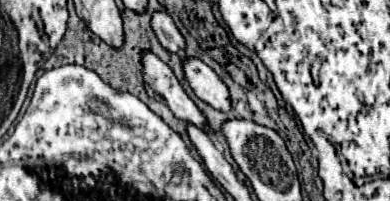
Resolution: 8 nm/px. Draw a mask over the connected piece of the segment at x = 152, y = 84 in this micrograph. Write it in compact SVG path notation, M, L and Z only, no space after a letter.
M141 51L141 67L143 67L145 91L149 97L165 103L177 119L193 123L193 125L201 127L203 131L207 131L207 123L205 123L203 113L197 109L197 105L181 89L177 77L173 75L173 71L167 63L163 63L151 51Z

